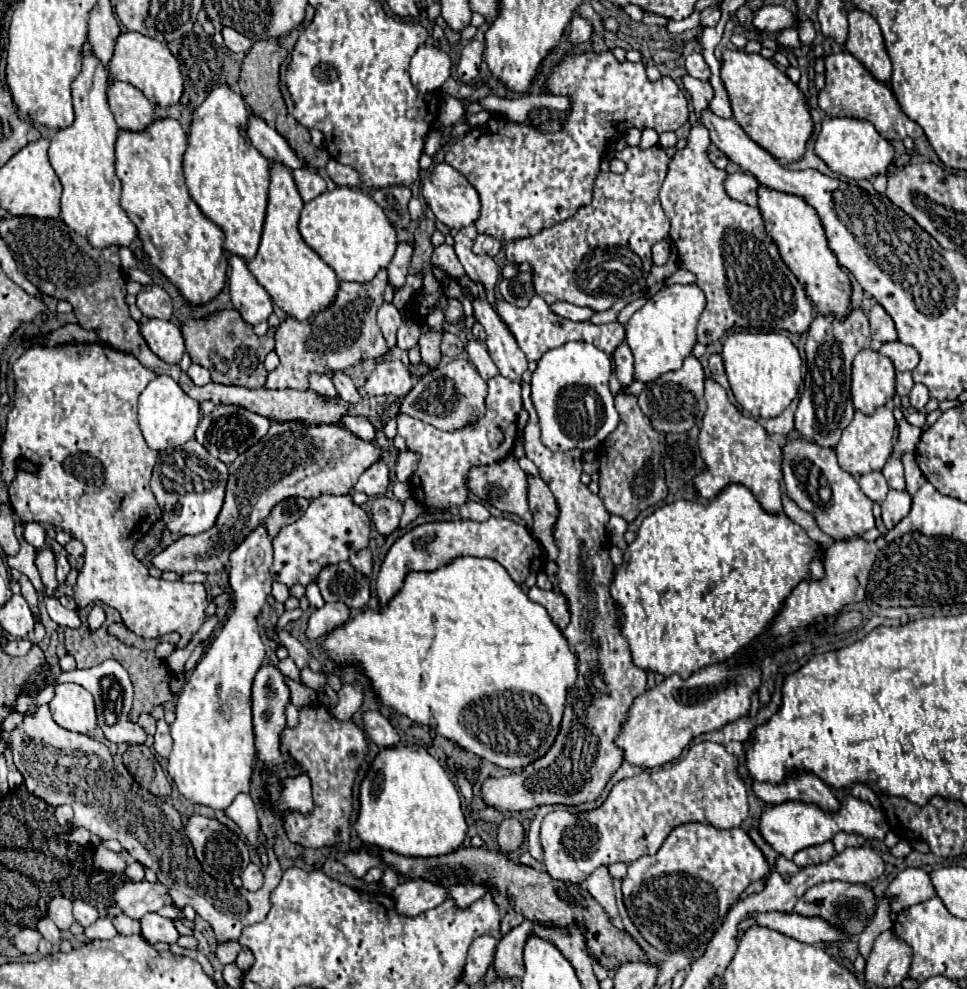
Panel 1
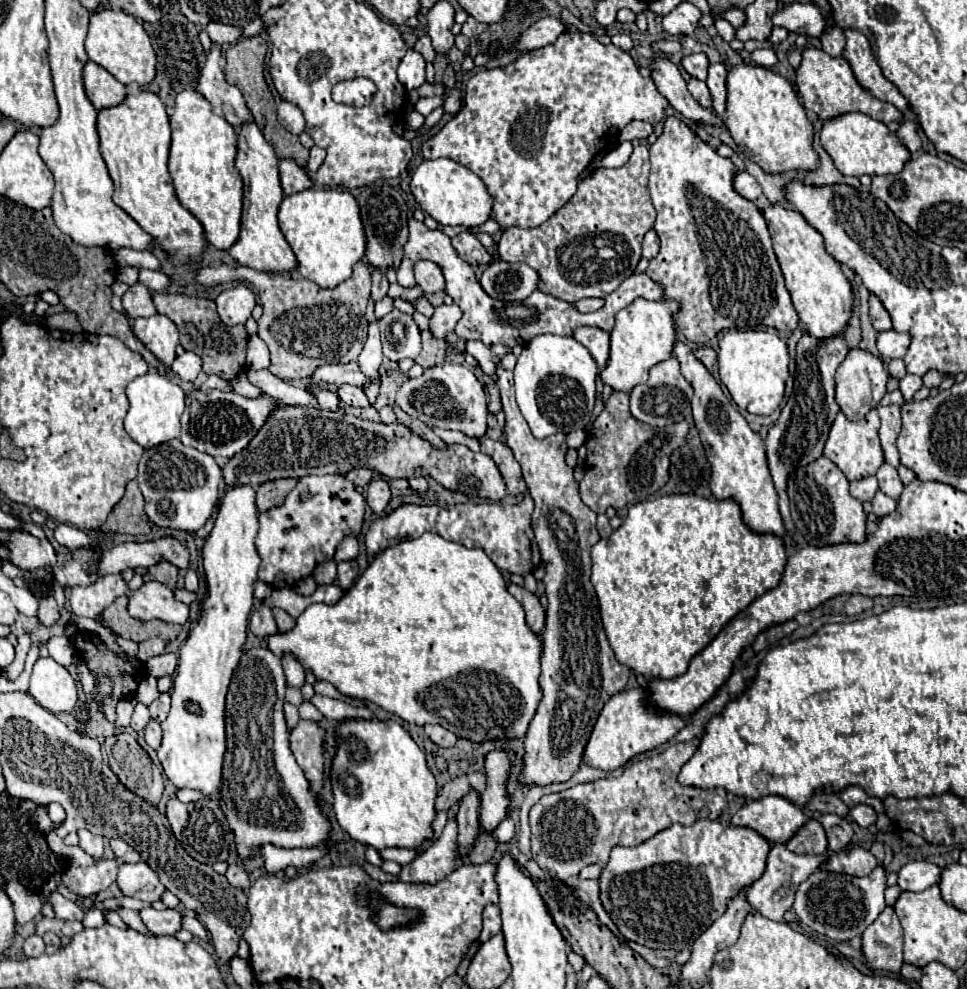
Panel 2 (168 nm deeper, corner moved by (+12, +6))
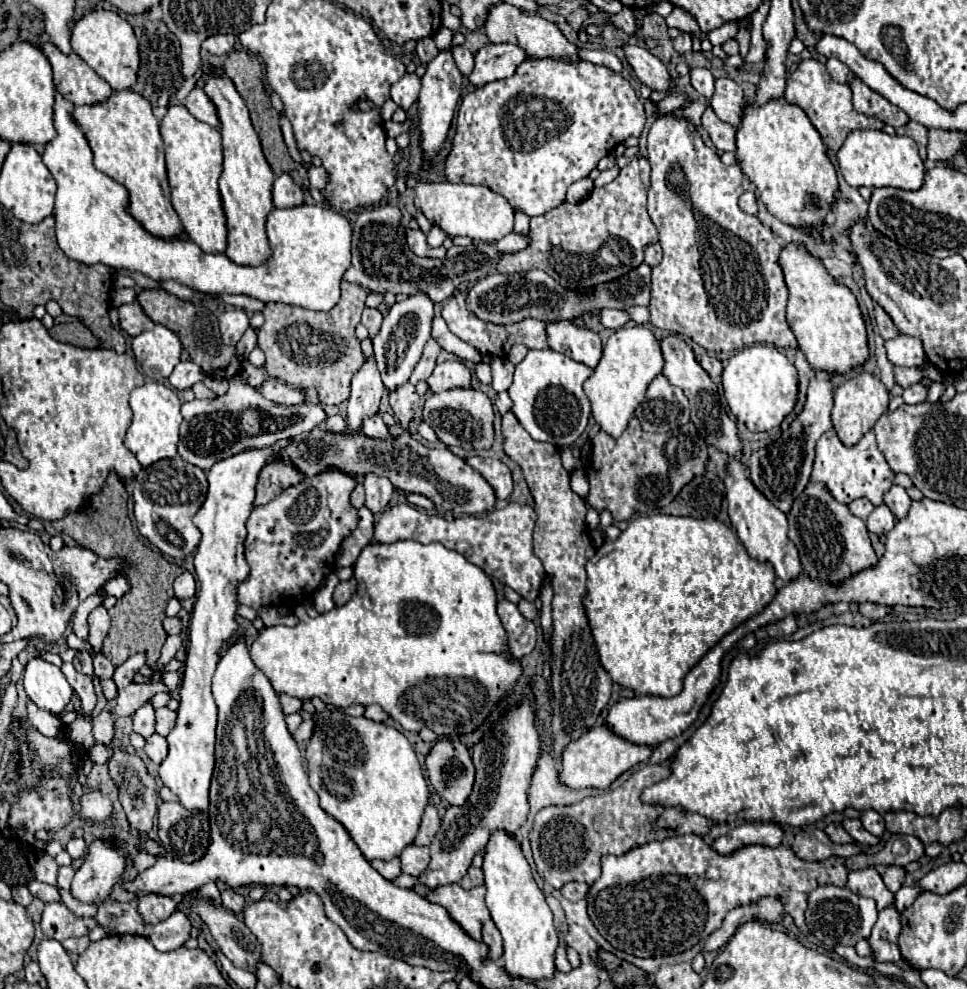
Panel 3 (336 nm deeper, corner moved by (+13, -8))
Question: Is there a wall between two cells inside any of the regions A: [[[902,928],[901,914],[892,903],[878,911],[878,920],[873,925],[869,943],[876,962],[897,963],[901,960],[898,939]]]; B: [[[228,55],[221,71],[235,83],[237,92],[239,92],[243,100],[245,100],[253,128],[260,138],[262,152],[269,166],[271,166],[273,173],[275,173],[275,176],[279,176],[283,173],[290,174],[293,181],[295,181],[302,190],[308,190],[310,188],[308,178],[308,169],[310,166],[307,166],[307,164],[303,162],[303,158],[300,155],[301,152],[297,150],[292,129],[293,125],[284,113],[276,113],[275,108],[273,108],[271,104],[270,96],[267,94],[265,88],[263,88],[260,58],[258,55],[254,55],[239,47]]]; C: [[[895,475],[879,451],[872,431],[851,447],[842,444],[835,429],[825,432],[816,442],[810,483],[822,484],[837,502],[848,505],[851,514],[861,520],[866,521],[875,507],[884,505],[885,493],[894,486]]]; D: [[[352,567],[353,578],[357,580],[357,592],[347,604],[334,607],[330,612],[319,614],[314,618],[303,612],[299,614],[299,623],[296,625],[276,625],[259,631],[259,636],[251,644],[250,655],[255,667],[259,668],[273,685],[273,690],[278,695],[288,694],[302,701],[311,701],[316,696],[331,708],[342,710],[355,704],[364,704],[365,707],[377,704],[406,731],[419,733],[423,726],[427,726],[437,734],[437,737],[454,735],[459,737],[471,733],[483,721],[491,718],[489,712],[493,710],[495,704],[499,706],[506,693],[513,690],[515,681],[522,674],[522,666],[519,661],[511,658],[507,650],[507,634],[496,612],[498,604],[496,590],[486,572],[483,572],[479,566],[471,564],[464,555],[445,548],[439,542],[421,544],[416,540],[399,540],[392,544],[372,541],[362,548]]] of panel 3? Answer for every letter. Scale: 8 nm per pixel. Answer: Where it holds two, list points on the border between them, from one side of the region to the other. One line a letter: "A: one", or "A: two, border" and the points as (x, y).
A: one
B: two, border (279, 114), (276, 120), (286, 150), (307, 170)
C: two, border (848, 505), (857, 497), (866, 497), (875, 506)
D: one

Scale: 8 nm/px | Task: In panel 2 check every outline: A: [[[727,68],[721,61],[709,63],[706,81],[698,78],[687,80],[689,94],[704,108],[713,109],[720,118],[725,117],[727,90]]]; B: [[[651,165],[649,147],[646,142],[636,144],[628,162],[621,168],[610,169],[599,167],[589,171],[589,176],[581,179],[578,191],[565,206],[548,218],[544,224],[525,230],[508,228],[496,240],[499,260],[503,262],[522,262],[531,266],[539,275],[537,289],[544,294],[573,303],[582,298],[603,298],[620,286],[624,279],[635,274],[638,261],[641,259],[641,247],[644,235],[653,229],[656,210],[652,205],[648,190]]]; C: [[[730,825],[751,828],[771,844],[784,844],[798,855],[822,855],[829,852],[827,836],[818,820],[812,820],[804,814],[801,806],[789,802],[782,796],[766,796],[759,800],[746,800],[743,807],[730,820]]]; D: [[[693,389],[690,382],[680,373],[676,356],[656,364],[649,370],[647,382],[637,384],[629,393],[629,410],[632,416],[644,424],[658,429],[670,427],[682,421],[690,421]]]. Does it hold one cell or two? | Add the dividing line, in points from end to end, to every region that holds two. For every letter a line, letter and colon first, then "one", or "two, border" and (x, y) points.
A: two, border (706, 81), (710, 95), (712, 108)
B: one
C: two, border (811, 819), (805, 822), (784, 844)
D: one

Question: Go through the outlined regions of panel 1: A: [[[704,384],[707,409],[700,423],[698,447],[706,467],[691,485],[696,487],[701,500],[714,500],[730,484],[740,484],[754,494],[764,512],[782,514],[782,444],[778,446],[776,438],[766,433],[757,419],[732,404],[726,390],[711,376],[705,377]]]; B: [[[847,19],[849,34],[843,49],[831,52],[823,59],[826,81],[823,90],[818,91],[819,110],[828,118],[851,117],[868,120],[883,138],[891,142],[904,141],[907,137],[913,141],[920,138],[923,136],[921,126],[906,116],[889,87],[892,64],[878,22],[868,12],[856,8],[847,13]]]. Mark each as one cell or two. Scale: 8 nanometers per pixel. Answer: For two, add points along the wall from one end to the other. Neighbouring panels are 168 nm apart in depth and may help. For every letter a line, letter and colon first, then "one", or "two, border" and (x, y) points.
A: one
B: two, border (843, 49), (849, 51), (879, 81), (888, 85)

